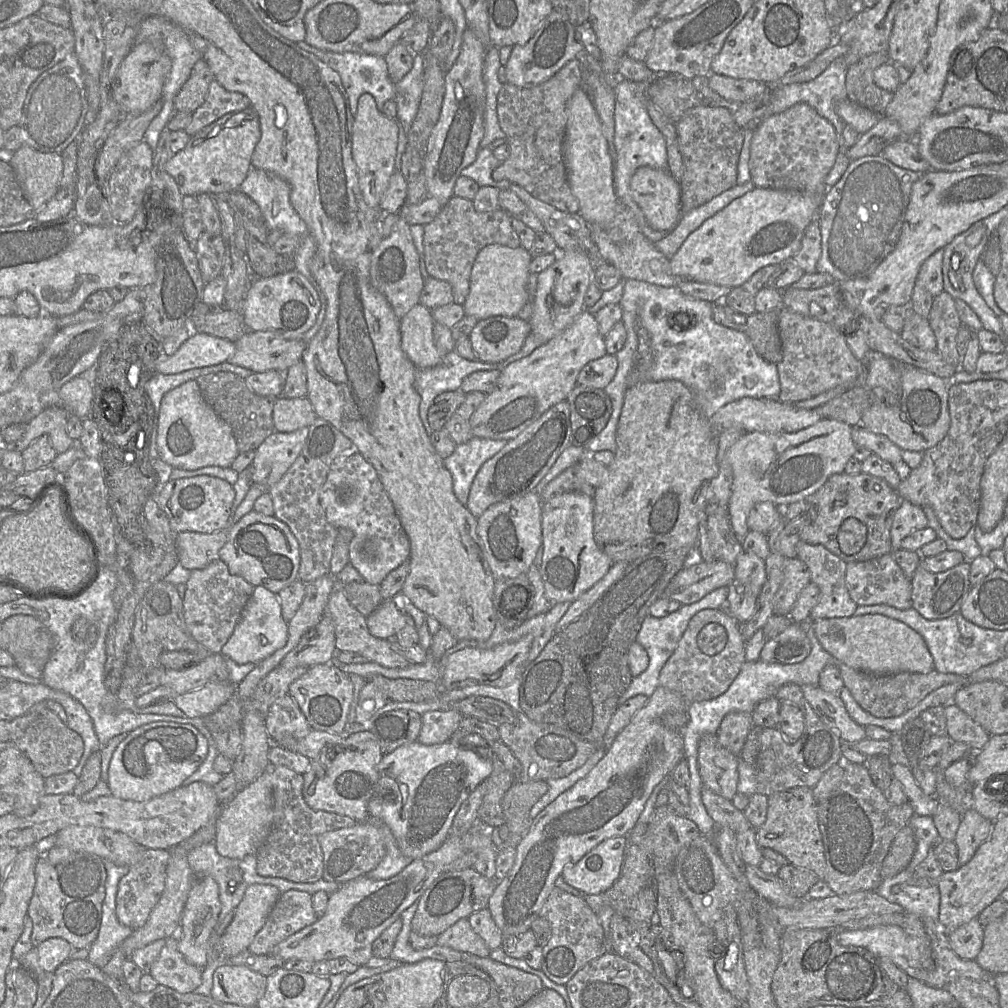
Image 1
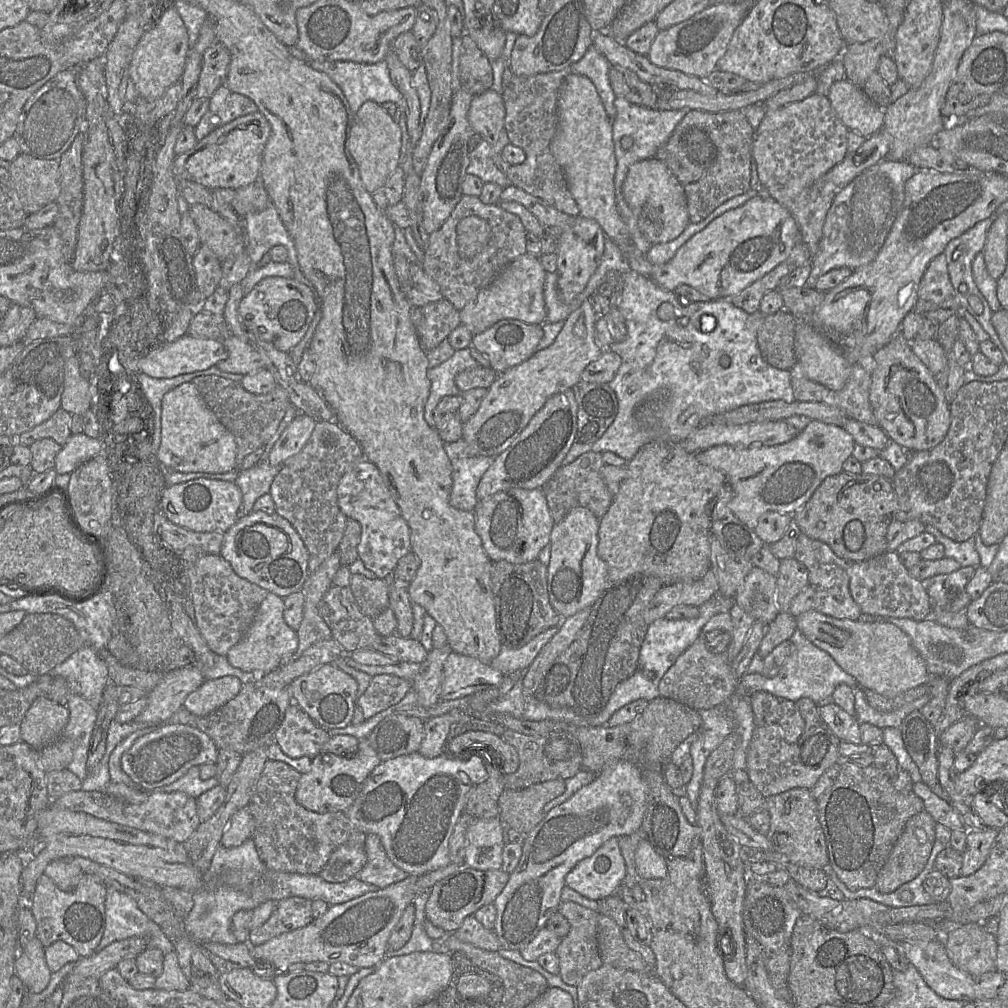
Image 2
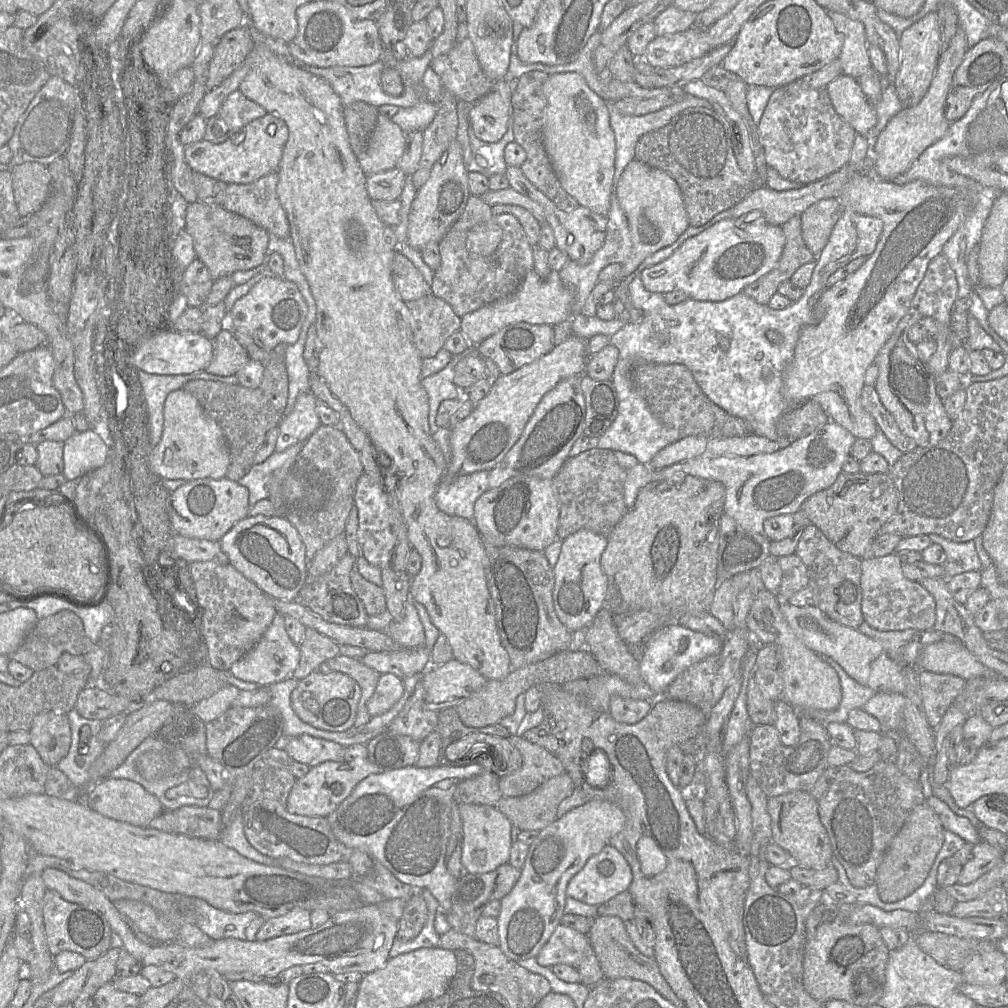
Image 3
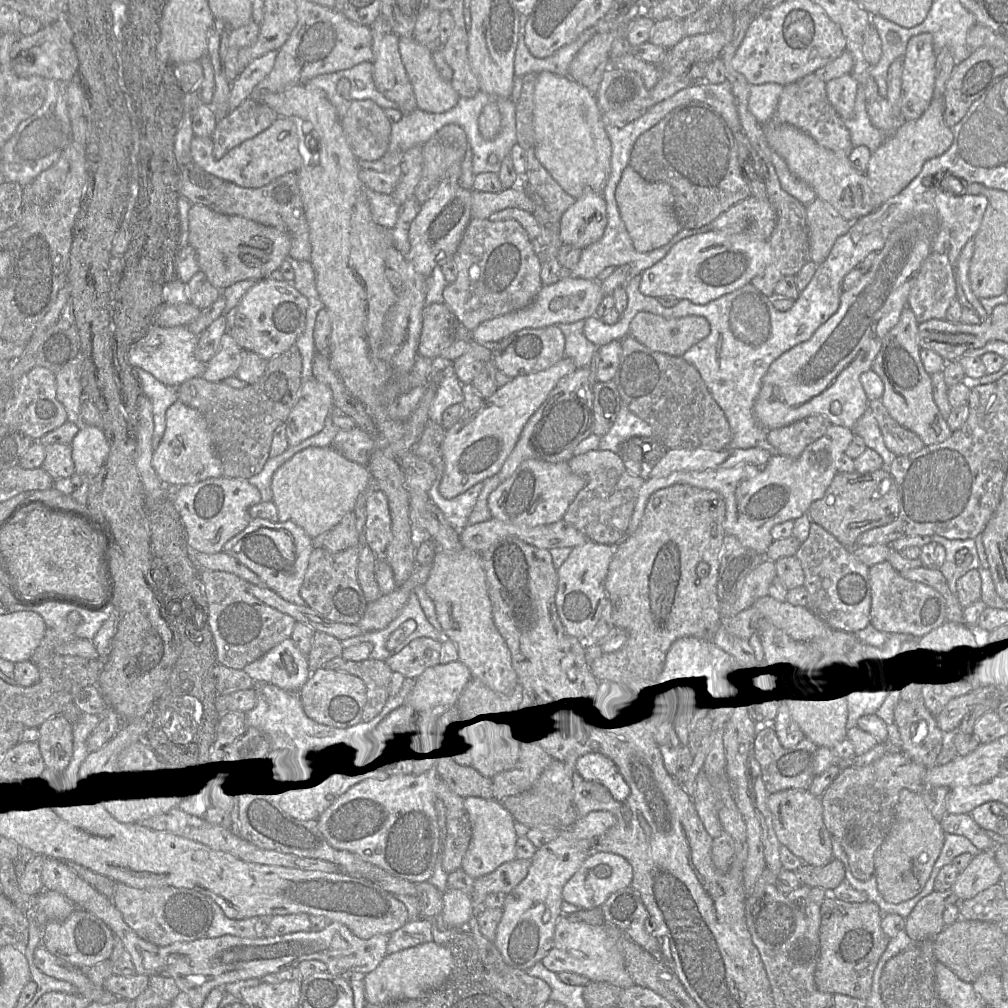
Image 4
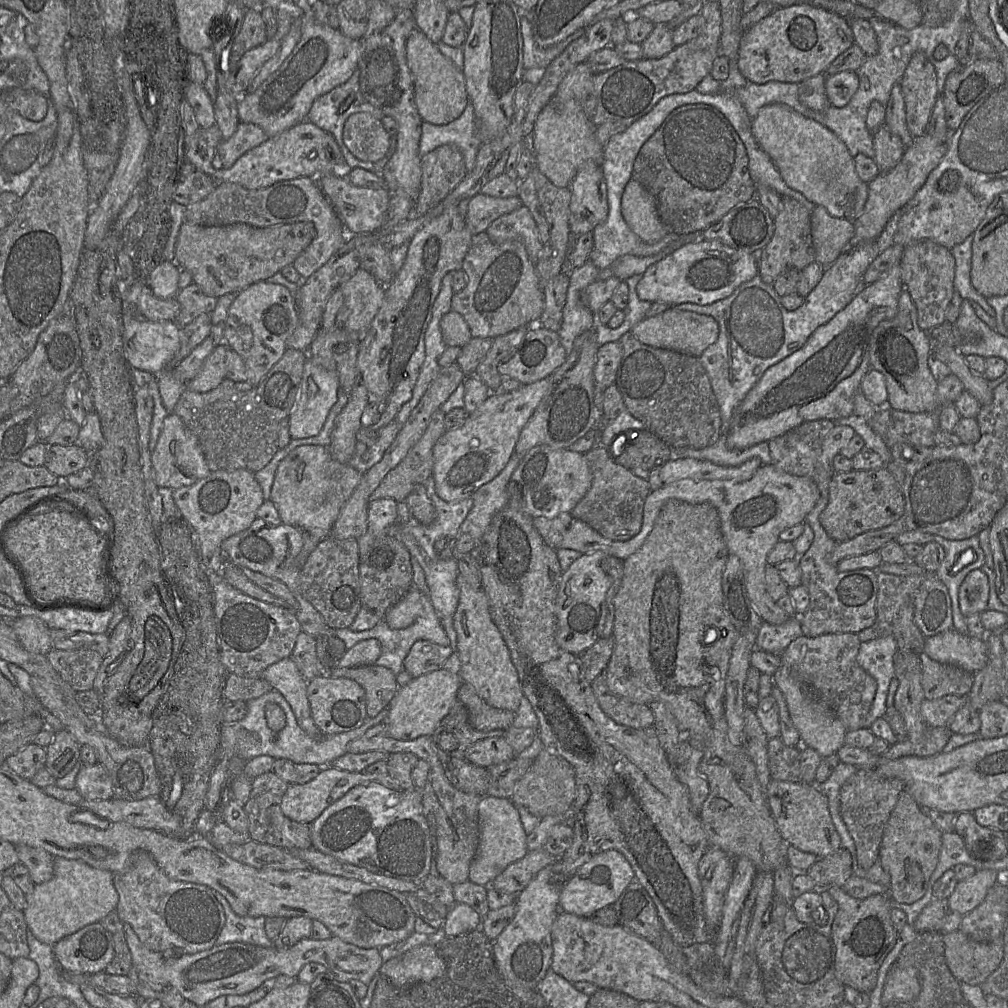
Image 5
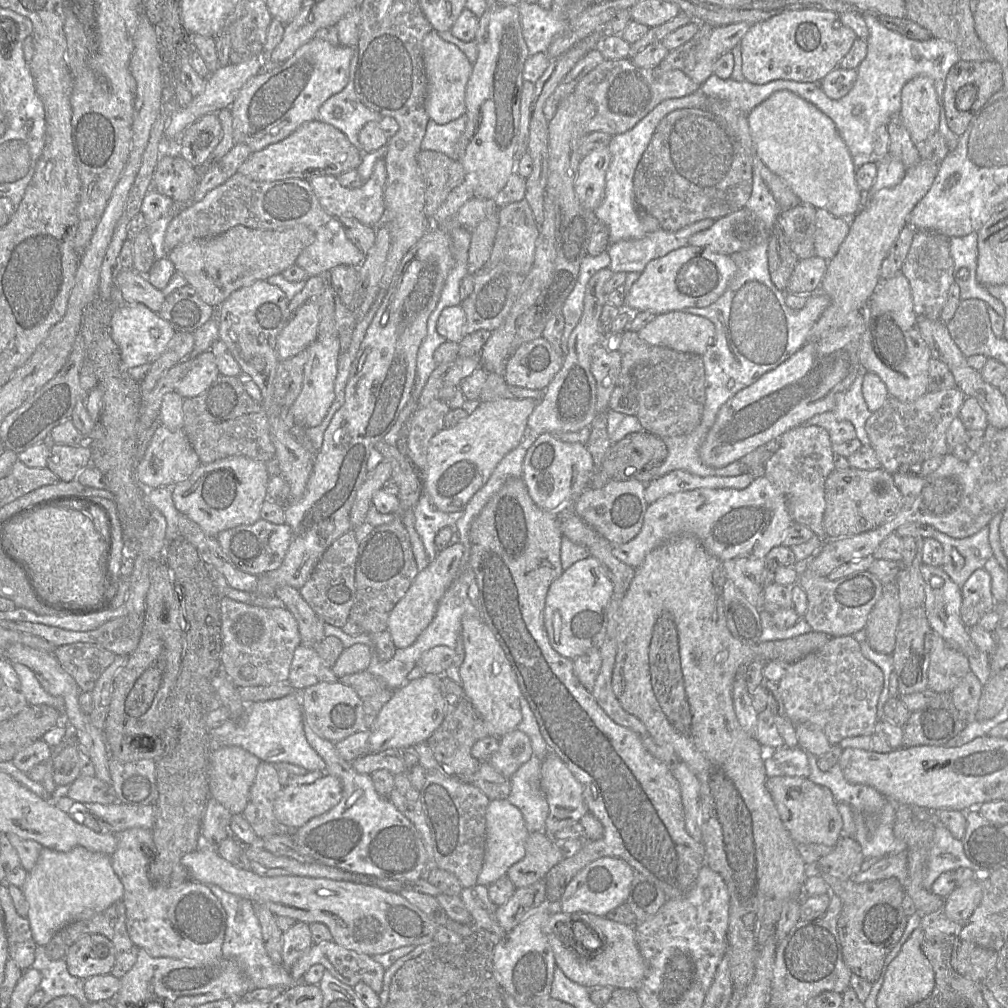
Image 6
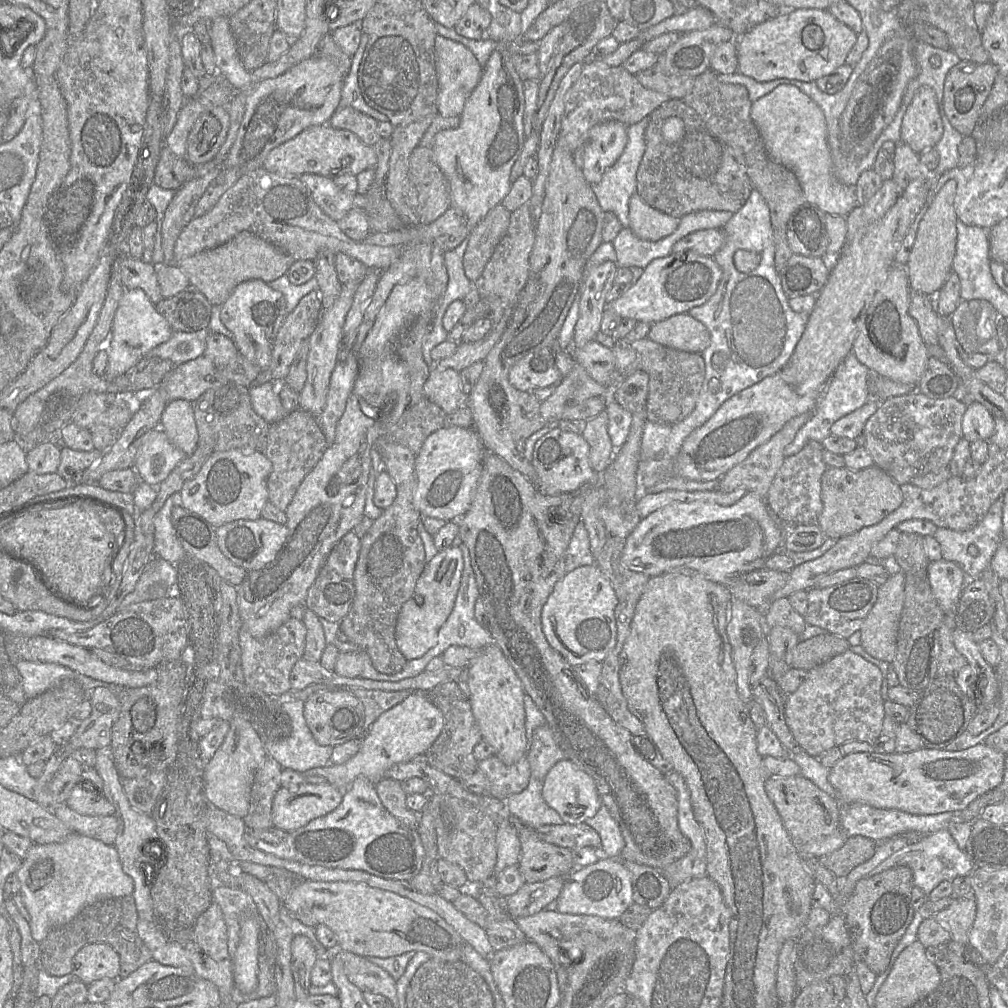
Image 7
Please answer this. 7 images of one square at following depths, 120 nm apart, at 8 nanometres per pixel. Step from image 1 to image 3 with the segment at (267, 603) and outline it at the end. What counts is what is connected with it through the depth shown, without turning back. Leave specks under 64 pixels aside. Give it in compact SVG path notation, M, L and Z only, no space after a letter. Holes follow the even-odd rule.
M277 613L255 647L236 661L230 672L238 679L255 682L259 686L269 686L293 676L300 662L300 646L289 637L285 628L285 616Z

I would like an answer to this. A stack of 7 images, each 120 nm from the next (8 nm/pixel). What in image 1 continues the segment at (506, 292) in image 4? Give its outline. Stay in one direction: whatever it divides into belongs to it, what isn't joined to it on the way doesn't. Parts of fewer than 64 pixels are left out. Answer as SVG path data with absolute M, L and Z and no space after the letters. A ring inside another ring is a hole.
M452 196L435 219L424 226L424 256L429 277L448 282L452 287L453 303L463 305L470 292L470 278L474 261L482 248L500 244L510 248L521 246L511 224L511 216L499 208L477 212L473 200Z

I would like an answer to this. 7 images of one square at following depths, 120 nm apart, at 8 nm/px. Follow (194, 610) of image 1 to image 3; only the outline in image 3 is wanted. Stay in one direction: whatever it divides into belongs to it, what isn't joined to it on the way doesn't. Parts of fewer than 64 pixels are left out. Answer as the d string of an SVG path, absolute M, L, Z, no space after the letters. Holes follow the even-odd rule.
M212 561L191 563L202 615L202 637L208 649L208 664L228 671L262 638L278 613L273 598L247 579L232 564L221 565Z

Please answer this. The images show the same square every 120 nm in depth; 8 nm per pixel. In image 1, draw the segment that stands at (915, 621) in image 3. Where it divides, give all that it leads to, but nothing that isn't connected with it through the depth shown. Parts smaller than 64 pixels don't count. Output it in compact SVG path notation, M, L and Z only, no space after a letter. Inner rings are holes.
M892 553L846 565L846 586L857 605L885 604L900 610L912 608L912 583L895 561Z

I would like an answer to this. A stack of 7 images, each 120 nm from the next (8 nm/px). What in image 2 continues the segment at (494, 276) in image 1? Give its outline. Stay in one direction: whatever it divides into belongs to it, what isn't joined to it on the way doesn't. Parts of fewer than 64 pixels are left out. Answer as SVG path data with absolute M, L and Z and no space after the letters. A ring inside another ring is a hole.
M525 253L509 265L494 281L479 291L460 311L460 320L473 335L484 332L503 319L515 319L528 324L542 325L546 322L547 311L544 300L546 271L539 257Z

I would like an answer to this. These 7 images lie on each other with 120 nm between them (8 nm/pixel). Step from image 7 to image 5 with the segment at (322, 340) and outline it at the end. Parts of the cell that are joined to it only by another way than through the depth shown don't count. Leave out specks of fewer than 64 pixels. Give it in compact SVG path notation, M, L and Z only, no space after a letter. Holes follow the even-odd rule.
M308 357L305 363L298 396L288 423L291 439L303 439L320 433L328 413L338 399L339 379L335 370L327 370Z

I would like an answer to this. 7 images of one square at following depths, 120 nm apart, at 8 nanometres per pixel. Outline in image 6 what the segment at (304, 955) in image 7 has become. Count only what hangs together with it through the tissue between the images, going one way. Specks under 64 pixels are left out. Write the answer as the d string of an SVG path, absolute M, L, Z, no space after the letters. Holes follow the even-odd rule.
M300 921L283 933L282 941L282 965L288 970L314 944L309 924Z

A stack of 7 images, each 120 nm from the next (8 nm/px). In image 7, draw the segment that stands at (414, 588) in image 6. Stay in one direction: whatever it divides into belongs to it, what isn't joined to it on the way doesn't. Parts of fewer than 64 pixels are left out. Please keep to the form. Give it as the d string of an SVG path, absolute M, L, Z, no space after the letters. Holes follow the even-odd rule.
M455 544L438 553L425 565L413 595L401 607L395 629L398 649L407 660L422 657L437 643L438 631L453 610L464 568L462 549Z

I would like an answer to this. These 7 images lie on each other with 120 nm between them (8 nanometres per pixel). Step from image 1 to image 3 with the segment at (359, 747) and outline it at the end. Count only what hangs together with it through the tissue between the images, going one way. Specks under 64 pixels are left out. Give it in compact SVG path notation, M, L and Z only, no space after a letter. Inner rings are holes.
M357 758L351 762L325 761L314 767L292 787L286 802L290 813L309 816L327 817L334 812L354 790L355 786L370 774L377 774L382 770L368 758Z

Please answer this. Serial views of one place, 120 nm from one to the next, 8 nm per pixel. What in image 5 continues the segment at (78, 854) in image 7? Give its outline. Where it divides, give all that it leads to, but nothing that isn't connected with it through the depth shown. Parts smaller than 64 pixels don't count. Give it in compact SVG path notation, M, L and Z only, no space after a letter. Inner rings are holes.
M54 857L52 878L35 884L33 890L25 894L23 913L27 927L39 941L53 946L84 926L99 922L115 910L119 900L113 885L113 874L80 860Z

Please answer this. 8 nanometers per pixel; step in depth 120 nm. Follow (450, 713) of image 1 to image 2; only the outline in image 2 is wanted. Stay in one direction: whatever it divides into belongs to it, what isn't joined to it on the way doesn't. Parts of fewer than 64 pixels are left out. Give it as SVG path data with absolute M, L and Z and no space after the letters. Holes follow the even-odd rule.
M449 713L424 721L424 738L418 752L426 758L437 757L446 752L447 735L451 725Z

